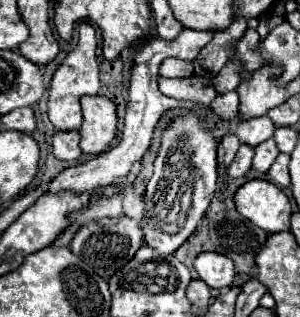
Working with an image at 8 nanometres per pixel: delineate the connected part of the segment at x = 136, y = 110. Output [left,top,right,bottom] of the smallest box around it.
[47,29,213,195]

